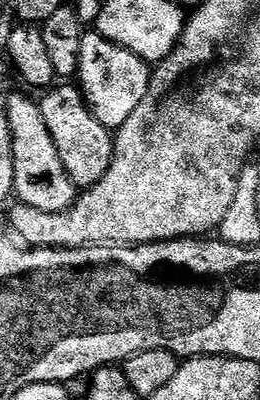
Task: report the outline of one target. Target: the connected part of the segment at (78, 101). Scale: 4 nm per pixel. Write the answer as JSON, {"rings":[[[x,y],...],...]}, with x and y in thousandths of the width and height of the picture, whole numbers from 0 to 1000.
{"rings":[[[208,210],[185,228],[154,235],[150,260],[165,310],[196,333],[212,378],[227,383],[227,398],[273,458],[312,478],[358,470],[381,458],[381,448],[396,448],[396,438],[412,438],[412,418],[427,418],[438,335],[396,318],[396,308],[365,298],[365,288],[350,288],[342,260],[292,210]]]}

